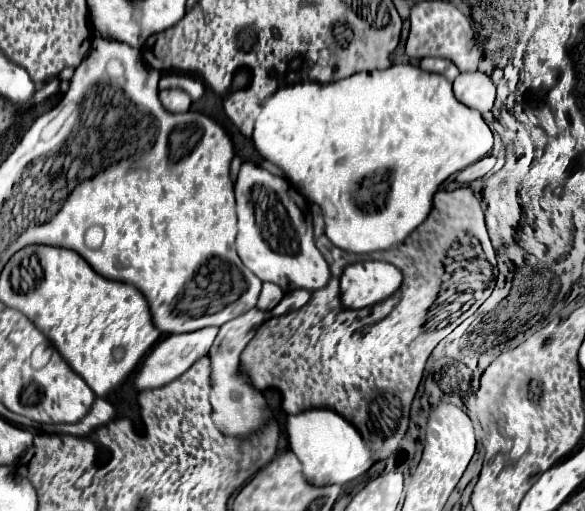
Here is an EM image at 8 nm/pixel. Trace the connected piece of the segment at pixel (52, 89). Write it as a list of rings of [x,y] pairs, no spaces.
[[[54,77],[52,81],[48,81],[48,83],[44,85],[44,89],[40,89],[40,91],[36,91],[36,95],[34,95],[34,99],[32,99],[32,103],[40,103],[40,101],[44,101],[46,97],[50,97],[50,95],[54,95],[54,93],[58,93],[58,89],[60,89],[60,81],[58,81],[58,77]]]

